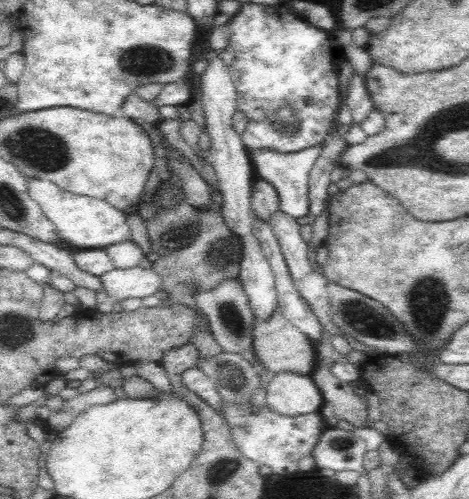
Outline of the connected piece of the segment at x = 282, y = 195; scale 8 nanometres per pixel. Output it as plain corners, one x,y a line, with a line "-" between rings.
323,142
299,152
289,152
289,154
269,150
268,148
261,148
261,150
248,150
248,148
246,148
246,150
251,164
255,166
255,170
257,170
257,174
259,174
261,179
267,180
278,193
279,208
281,211
296,219
307,216
307,214
309,214
309,173
313,168
315,160
317,160
317,156
319,156
319,152
323,150

